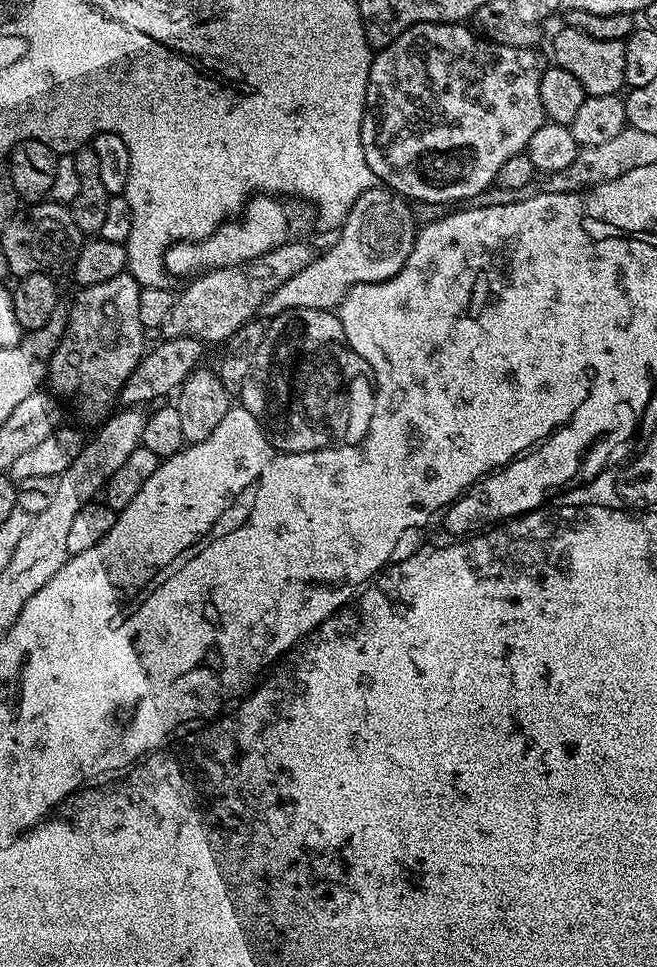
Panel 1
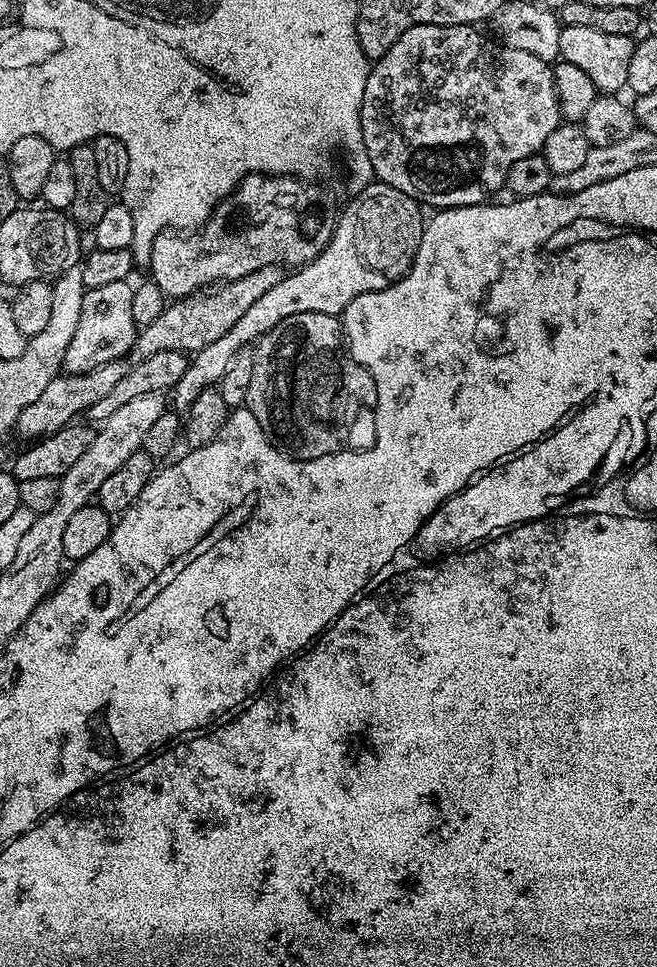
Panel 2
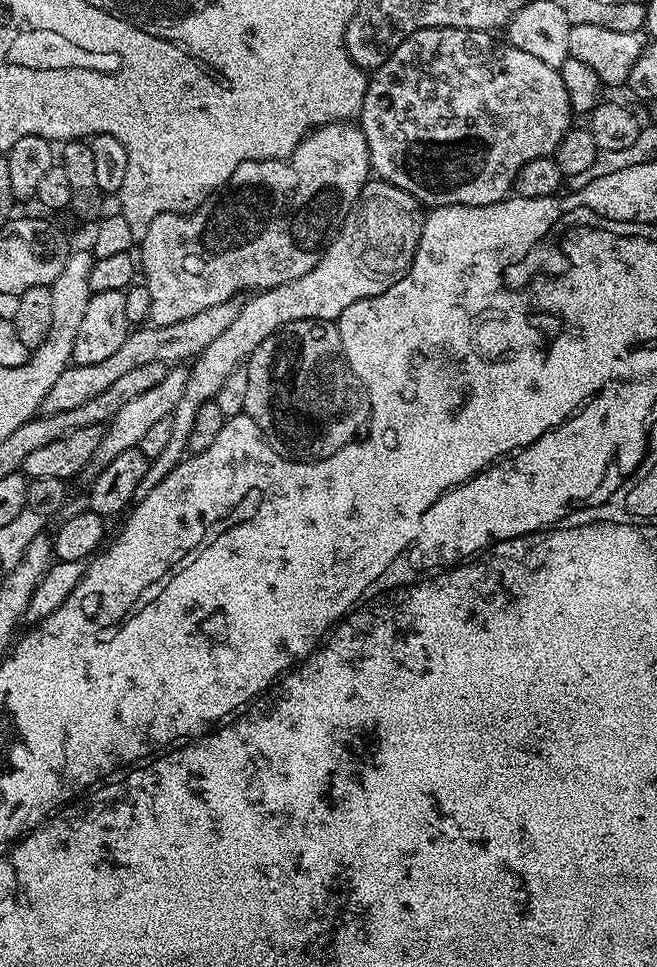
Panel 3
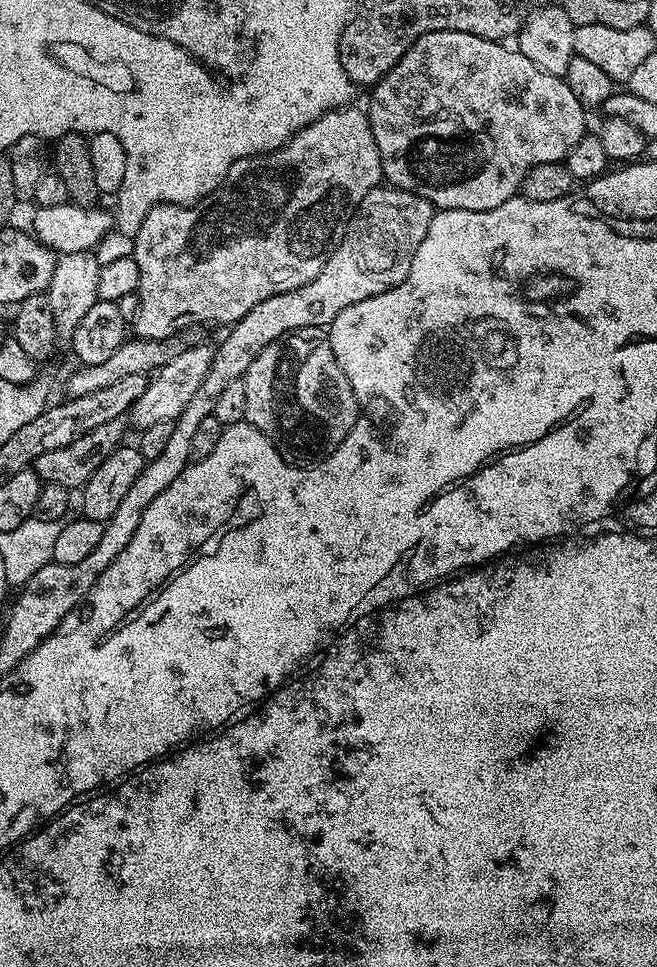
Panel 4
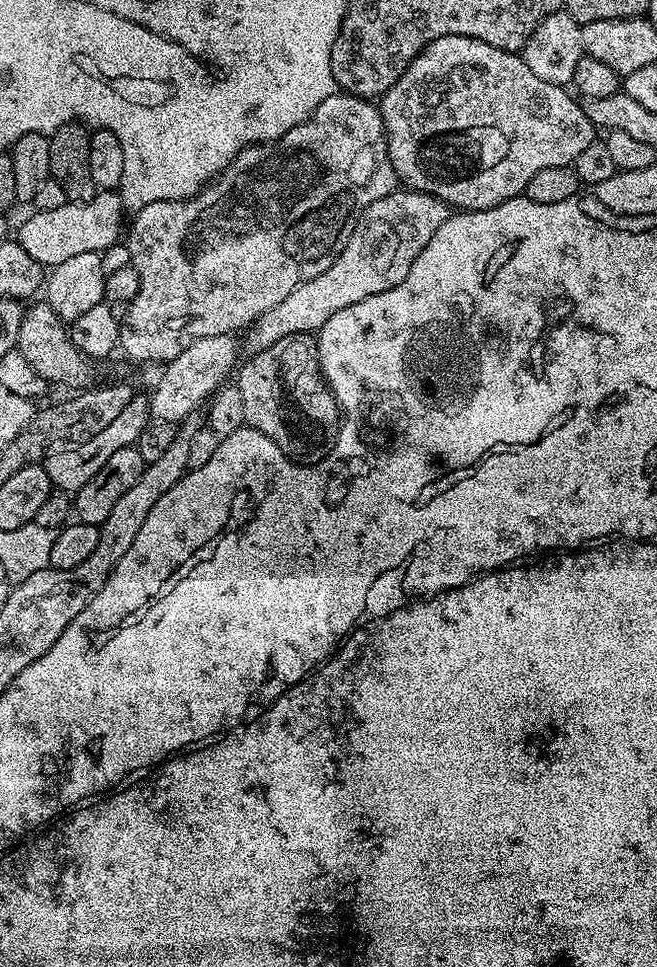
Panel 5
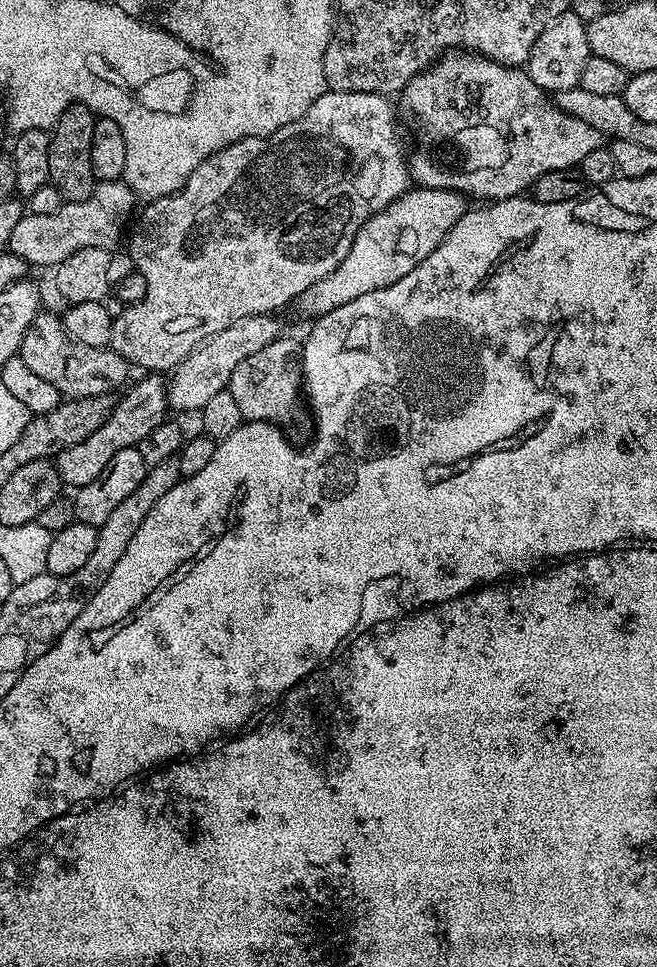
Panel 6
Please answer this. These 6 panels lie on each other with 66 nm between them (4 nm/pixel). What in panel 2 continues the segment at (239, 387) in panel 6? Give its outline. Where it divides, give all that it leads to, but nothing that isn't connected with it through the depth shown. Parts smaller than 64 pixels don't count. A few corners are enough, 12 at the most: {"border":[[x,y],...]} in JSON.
{"border":[[330,314],[254,348],[247,408],[298,460],[345,447],[376,383]]}

